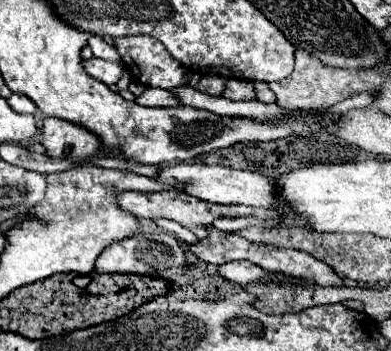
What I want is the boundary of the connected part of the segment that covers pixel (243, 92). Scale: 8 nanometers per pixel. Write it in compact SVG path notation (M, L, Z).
M229 79L223 95L231 101L253 101L253 99L257 99L253 83L241 81L241 79Z

